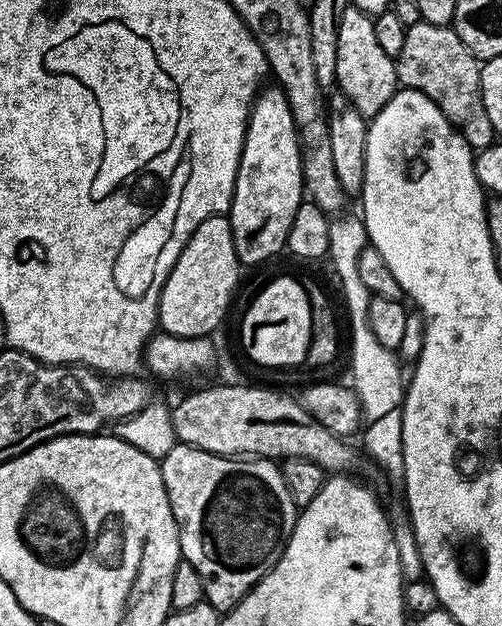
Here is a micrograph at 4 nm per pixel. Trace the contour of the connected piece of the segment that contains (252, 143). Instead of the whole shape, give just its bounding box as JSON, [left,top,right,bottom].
[228,86,304,267]

